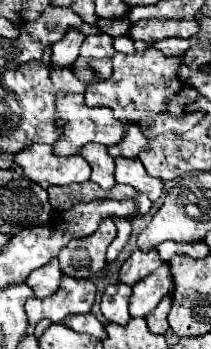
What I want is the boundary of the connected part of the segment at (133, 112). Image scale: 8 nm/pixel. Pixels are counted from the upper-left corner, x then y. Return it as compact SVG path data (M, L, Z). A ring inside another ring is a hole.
M105 32L85 38L81 46L81 56L73 66L77 68L77 76L85 76L85 80L89 80L89 88L85 92L85 104L93 108L107 106L113 110L113 116L117 120L141 120L151 114L165 114L165 104L169 102L169 96L173 96L181 88L181 82L177 78L177 68L181 66L181 58L163 56L155 48L147 48L145 52L135 52L135 54L119 54L113 48L113 38ZM101 56L111 56L113 76L103 82L89 80L89 72L85 72L85 60Z

